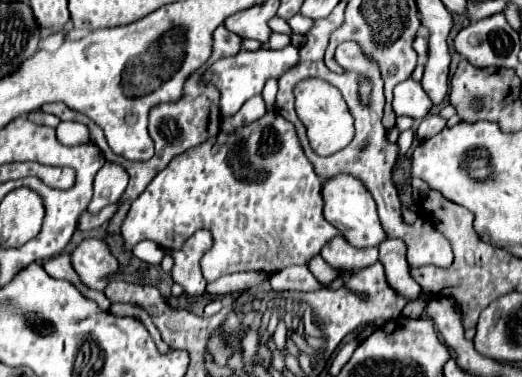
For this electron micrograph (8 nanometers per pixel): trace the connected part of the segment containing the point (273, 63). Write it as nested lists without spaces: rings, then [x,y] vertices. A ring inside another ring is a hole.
[[[288,45],[284,49],[258,49],[258,51],[240,51],[240,55],[228,57],[228,59],[220,59],[214,65],[210,65],[206,69],[204,79],[208,79],[210,83],[216,83],[216,87],[220,87],[220,111],[224,117],[234,115],[236,111],[240,111],[240,107],[254,95],[262,93],[262,87],[268,79],[278,79],[282,77],[286,71],[294,69],[296,63],[300,61],[298,49],[294,45]]]

